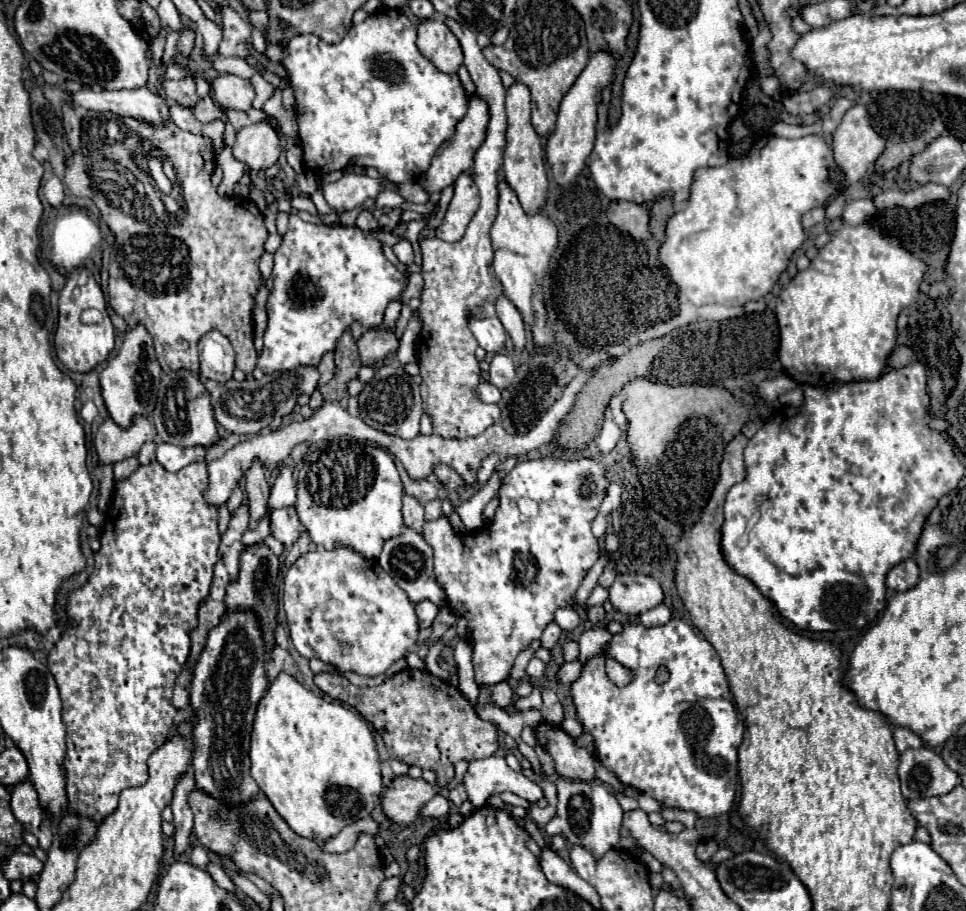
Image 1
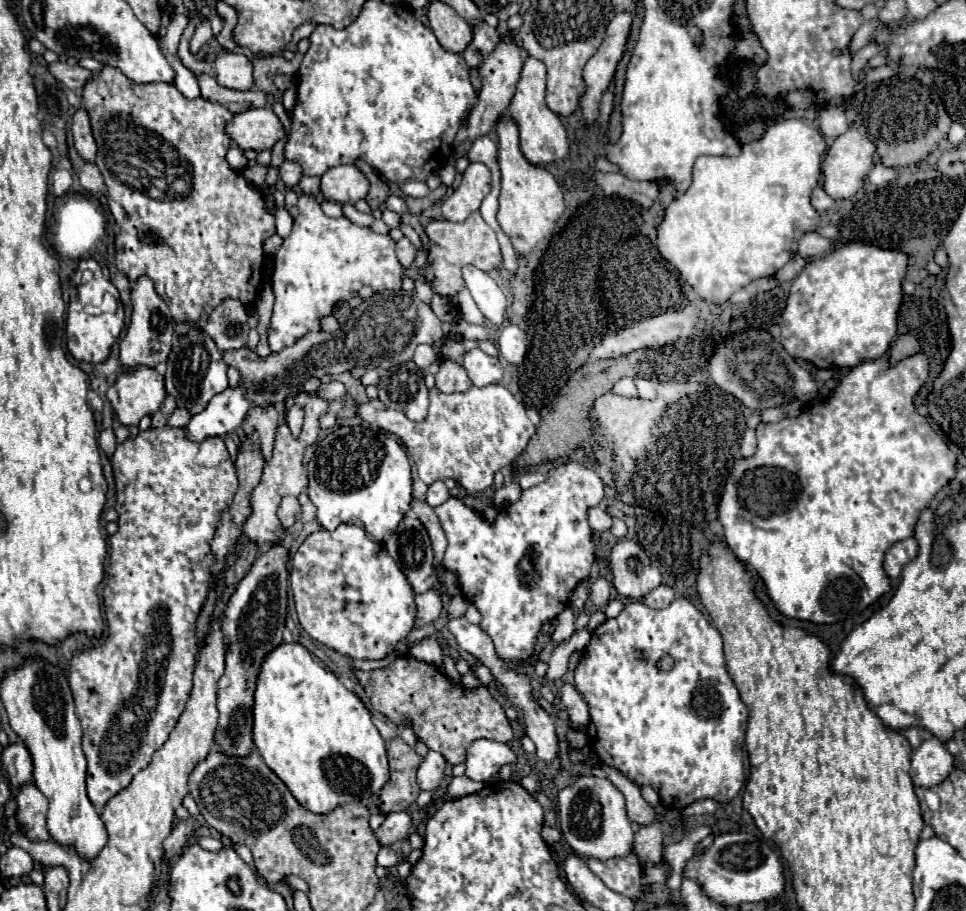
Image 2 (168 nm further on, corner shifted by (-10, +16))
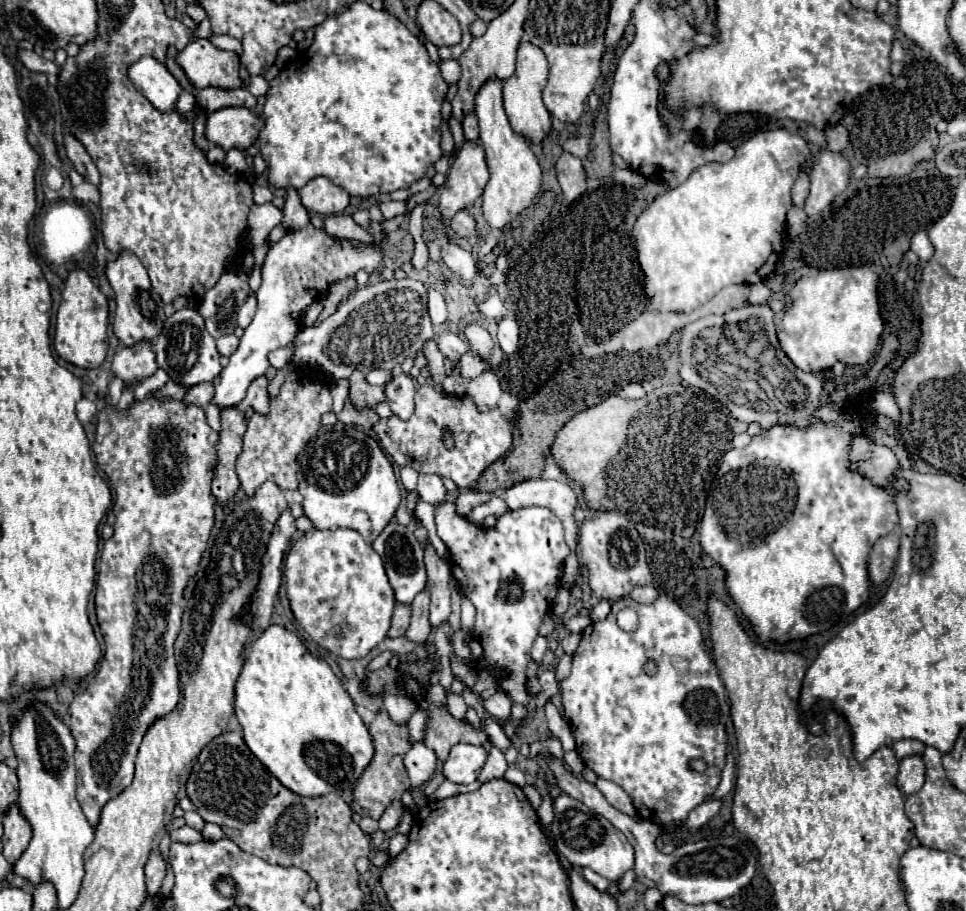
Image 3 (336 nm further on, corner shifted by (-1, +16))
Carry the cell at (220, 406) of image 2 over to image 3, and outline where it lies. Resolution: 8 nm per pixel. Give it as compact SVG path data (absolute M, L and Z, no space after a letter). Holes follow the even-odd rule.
M311 222L299 230L289 230L279 242L273 242L269 244L269 250L267 250L267 256L265 256L265 262L261 266L261 276L263 276L263 284L261 288L257 290L257 312L255 312L255 318L253 322L245 328L245 334L241 336L241 344L237 348L237 352L229 358L229 364L221 370L221 376L219 376L219 384L215 384L215 392L213 392L213 398L211 398L211 404L219 406L219 408L235 408L239 406L239 402L245 398L245 392L249 388L249 384L257 378L257 376L263 376L269 368L269 362L267 362L267 354L271 350L277 350L281 346L289 346L297 334L297 326L299 326L299 316L301 312L313 304L315 300L319 300L327 288L331 284L337 284L337 282L343 282L351 276L355 276L355 272L359 270L365 270L367 274L375 274L377 268L381 268L383 264L383 254L379 250L379 246L375 244L365 244L365 242L359 242L359 240L341 240L341 238L333 238L327 234L327 230L317 230Z

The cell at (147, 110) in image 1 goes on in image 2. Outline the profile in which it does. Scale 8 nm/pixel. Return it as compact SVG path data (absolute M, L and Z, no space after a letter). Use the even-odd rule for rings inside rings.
M52 62L52 64L48 64L48 70L56 80L60 80L64 86L68 86L72 90L80 90L82 84L86 84L86 80L90 80L90 76L92 76L90 70L86 70L78 64L70 66L66 62Z

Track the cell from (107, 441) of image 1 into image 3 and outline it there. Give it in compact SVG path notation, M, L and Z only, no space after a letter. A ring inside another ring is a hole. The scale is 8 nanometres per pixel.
M141 342L137 346L133 346L133 348L121 348L113 358L111 372L127 388L135 390L137 384L141 384L145 378L149 378L149 376L153 376L157 372L155 354L151 350L151 344Z

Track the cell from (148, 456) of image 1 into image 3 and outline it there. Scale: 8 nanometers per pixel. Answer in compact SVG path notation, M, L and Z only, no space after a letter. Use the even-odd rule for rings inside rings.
M197 384L187 392L187 396L183 400L185 400L185 404L197 404L197 406L205 408L209 404L211 396L213 396L213 384Z

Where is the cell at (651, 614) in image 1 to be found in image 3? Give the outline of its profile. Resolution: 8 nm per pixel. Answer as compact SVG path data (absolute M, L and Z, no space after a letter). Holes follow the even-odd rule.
M639 586L639 588L633 588L629 596L639 604L653 604L659 594L657 594L657 590L653 586Z

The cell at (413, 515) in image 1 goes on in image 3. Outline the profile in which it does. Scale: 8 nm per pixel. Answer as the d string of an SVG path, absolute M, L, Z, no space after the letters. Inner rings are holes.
M429 584L415 596L411 608L411 626L405 632L405 636L417 644L423 644L429 634L431 634L431 624L429 624L429 602L431 602L431 592L429 592Z

